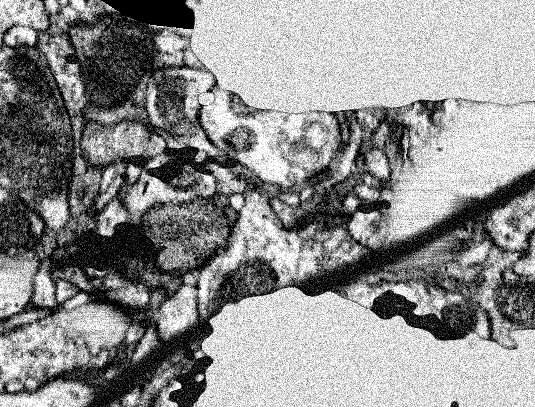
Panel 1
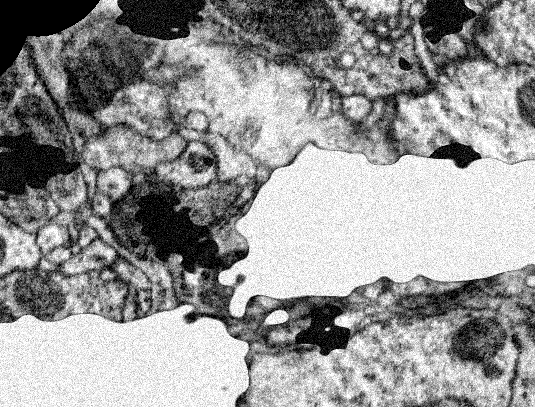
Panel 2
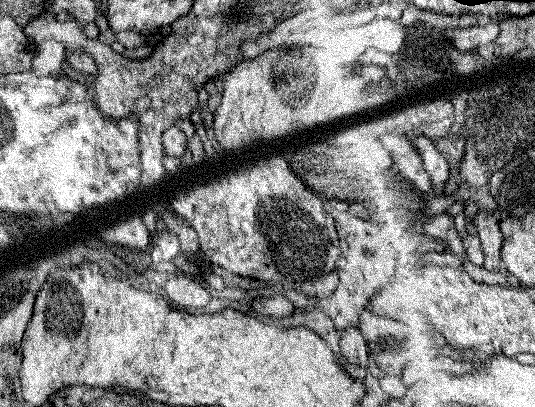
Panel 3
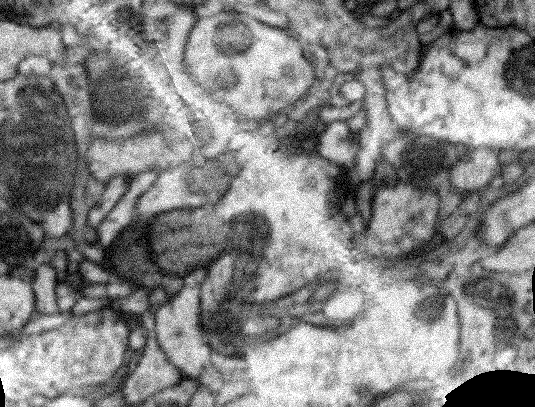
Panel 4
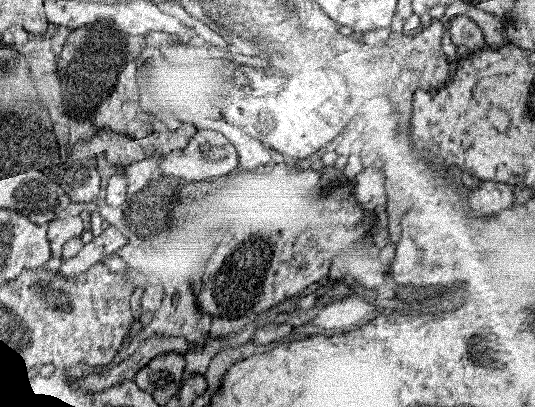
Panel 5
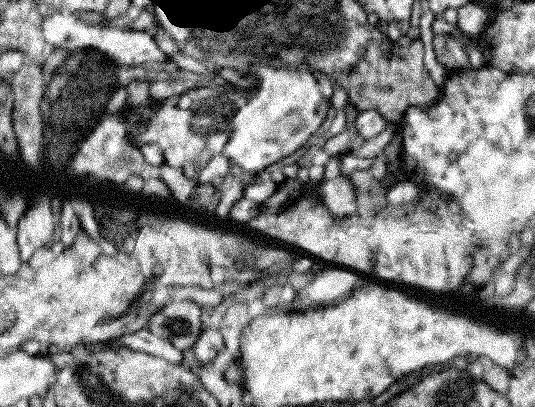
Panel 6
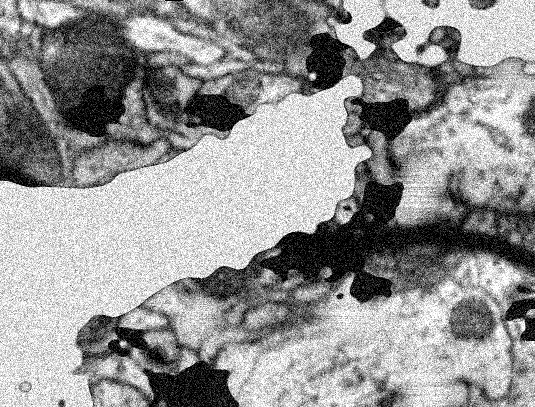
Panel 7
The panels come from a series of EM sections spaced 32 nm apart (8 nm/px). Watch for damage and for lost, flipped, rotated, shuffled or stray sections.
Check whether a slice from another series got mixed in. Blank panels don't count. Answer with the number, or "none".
none

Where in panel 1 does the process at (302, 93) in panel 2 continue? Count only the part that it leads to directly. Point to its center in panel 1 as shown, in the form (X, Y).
(278, 128)

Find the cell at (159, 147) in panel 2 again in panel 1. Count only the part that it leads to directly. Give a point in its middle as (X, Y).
(131, 139)

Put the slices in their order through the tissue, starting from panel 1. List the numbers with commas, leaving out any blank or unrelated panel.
1, 4, 3, 7, 5, 6, 2

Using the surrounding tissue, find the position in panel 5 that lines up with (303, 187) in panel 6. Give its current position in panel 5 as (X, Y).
(339, 179)

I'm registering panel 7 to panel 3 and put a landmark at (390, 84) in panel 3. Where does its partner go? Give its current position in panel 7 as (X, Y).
(150, 77)

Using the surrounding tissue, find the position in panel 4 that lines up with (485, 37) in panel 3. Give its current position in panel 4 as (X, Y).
(78, 45)

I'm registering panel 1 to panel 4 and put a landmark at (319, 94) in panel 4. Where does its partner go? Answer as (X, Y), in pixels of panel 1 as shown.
(346, 164)

